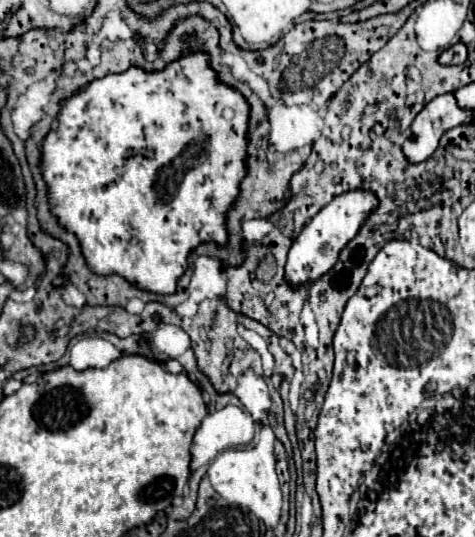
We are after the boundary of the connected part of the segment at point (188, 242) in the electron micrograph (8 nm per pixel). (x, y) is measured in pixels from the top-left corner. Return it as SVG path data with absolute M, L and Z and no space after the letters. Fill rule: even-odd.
M189 53L179 61L171 63L161 73L145 73L141 69L127 69L119 75L107 75L89 83L79 95L73 95L61 109L57 121L57 131L51 131L43 141L43 179L49 187L49 203L53 213L59 217L59 223L65 225L79 237L83 255L91 269L99 275L117 273L127 281L135 283L141 289L149 289L153 293L169 295L175 291L177 279L187 269L187 255L193 247L203 241L215 241L225 245L227 229L225 229L225 213L235 201L239 193L239 183L245 177L245 147L247 147L247 117L249 105L243 95L235 89L229 89L215 81L215 71L209 69L209 57L205 53Z

